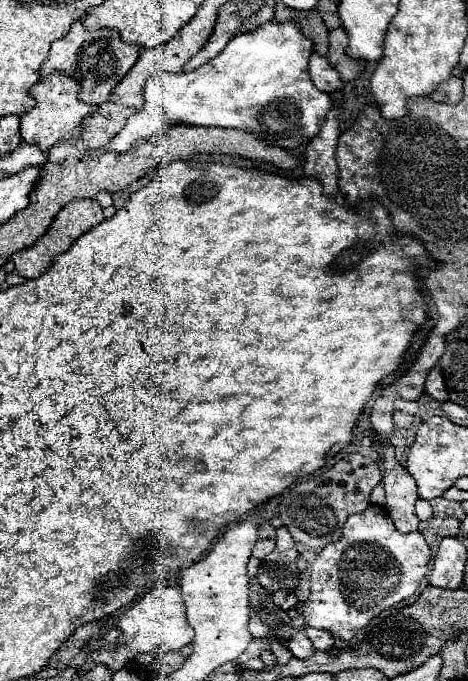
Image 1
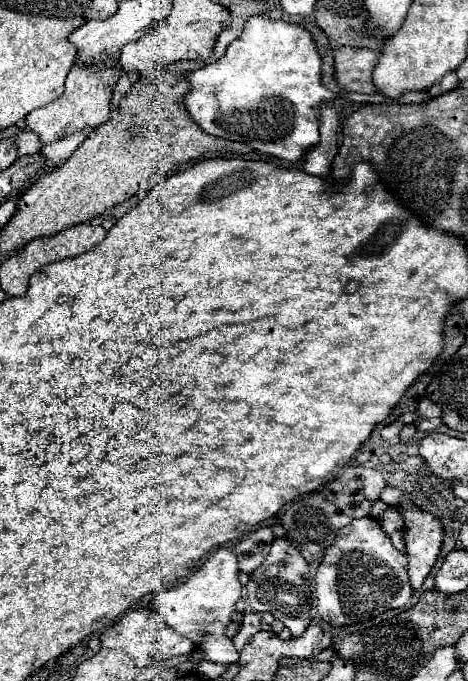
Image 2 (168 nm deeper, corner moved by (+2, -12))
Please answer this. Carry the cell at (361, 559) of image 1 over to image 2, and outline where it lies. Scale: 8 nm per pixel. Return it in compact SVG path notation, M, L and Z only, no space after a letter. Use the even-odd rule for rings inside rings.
M371 516L351 520L347 526L343 526L337 532L335 544L331 544L331 548L325 550L323 560L317 568L315 588L317 588L317 600L319 600L319 606L317 606L319 616L331 626L347 626L347 624L363 622L373 614L373 610L403 608L413 594L409 576L407 576L407 556L391 544L389 536L383 534L379 522Z

